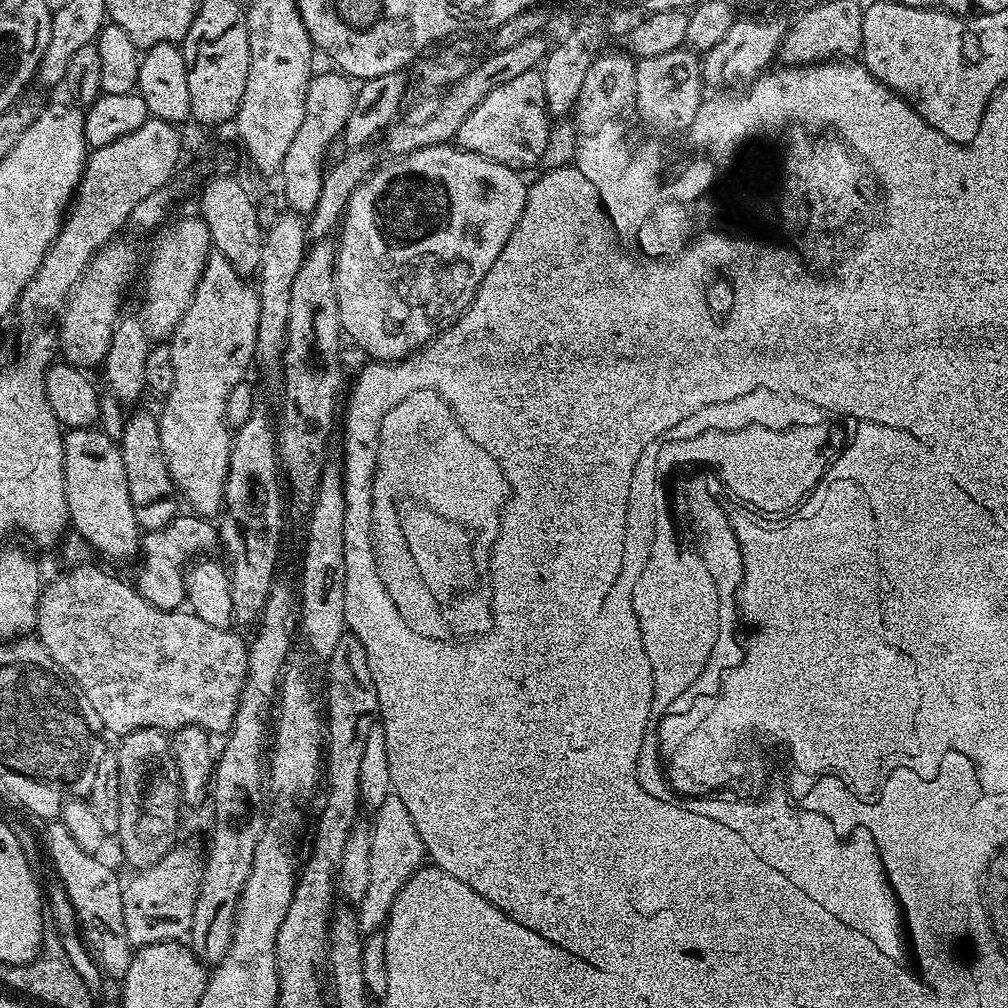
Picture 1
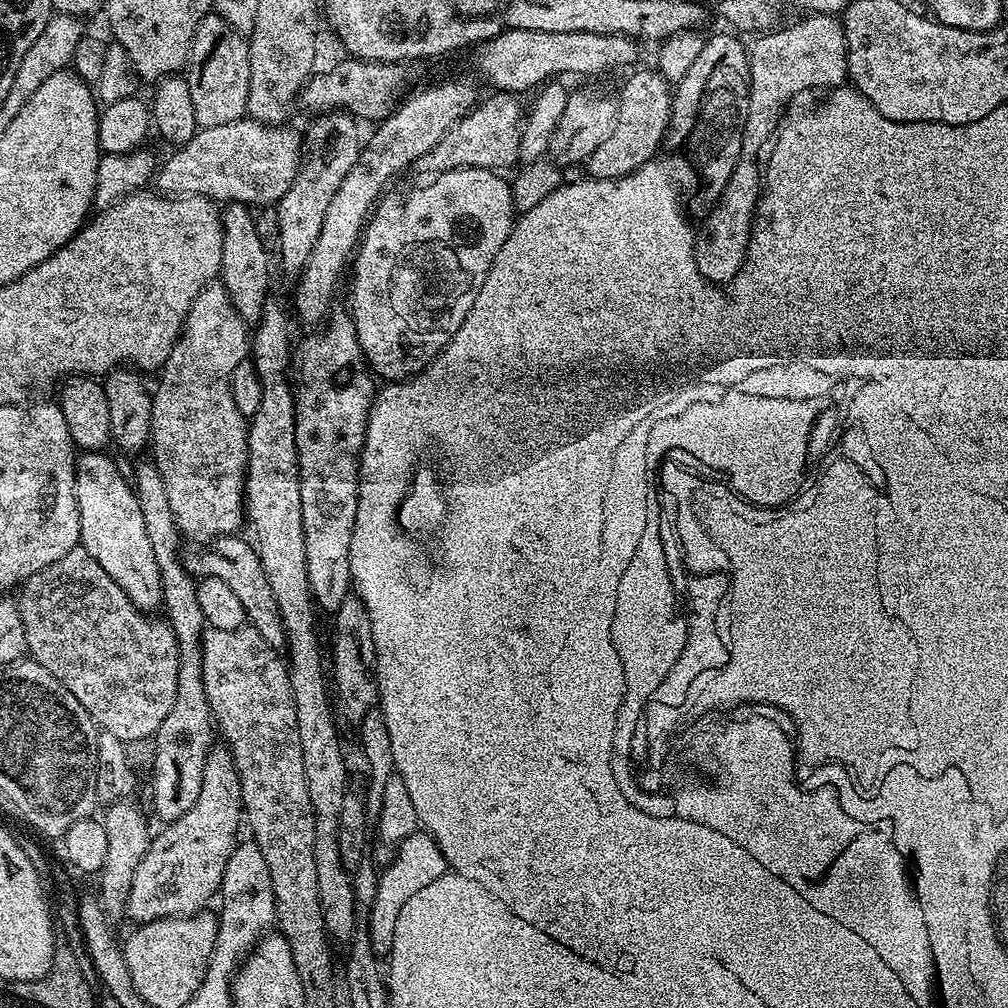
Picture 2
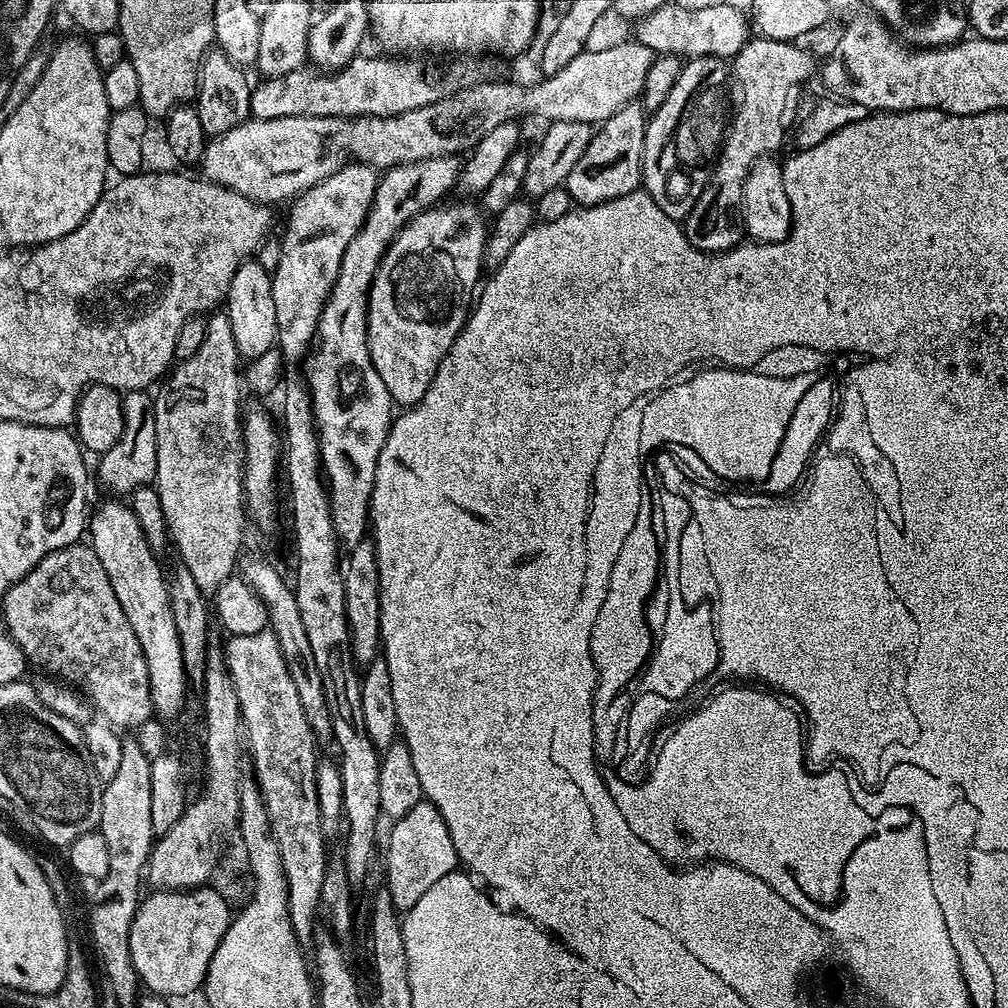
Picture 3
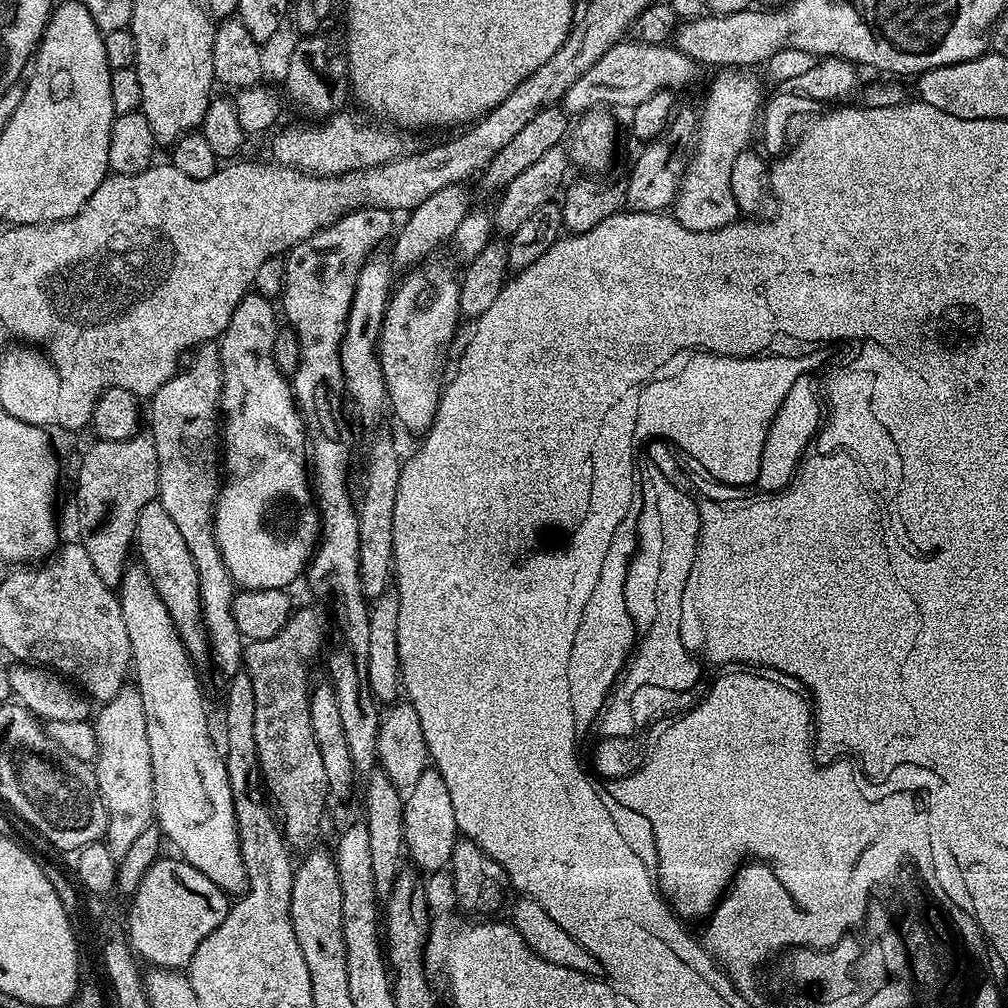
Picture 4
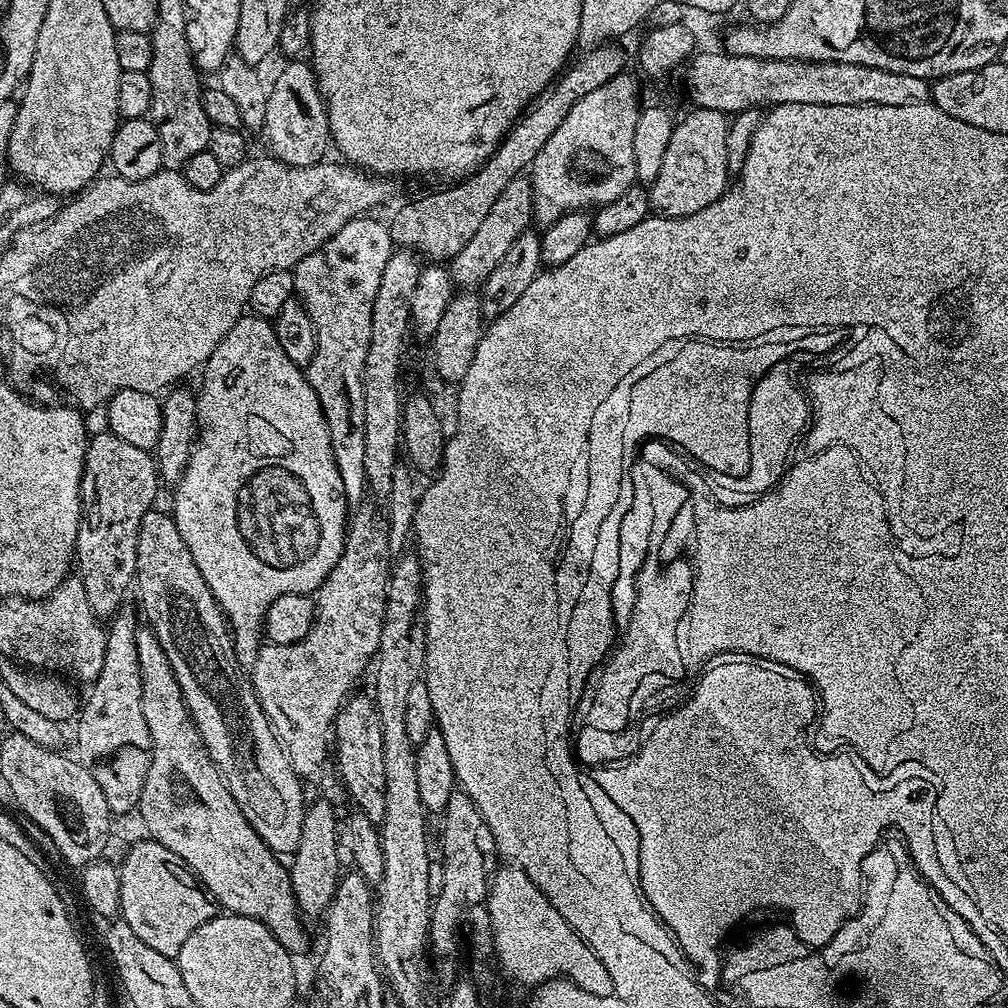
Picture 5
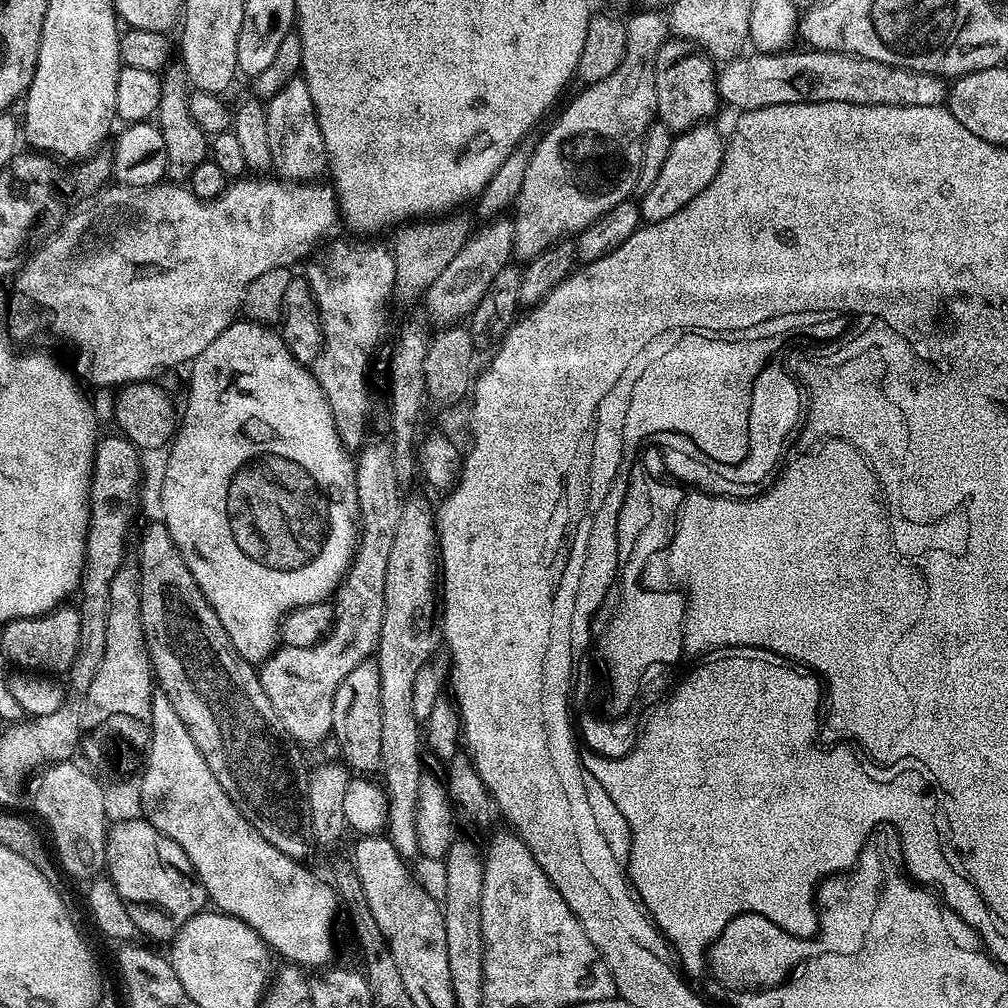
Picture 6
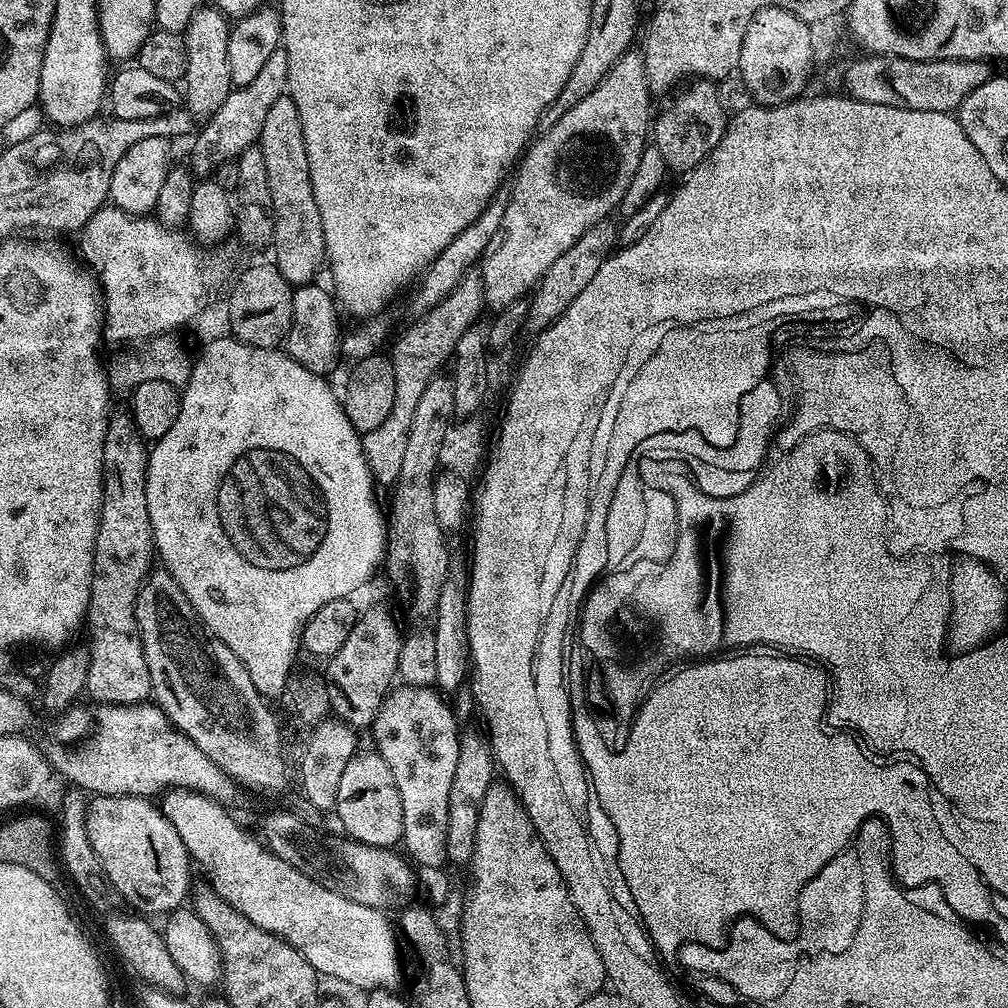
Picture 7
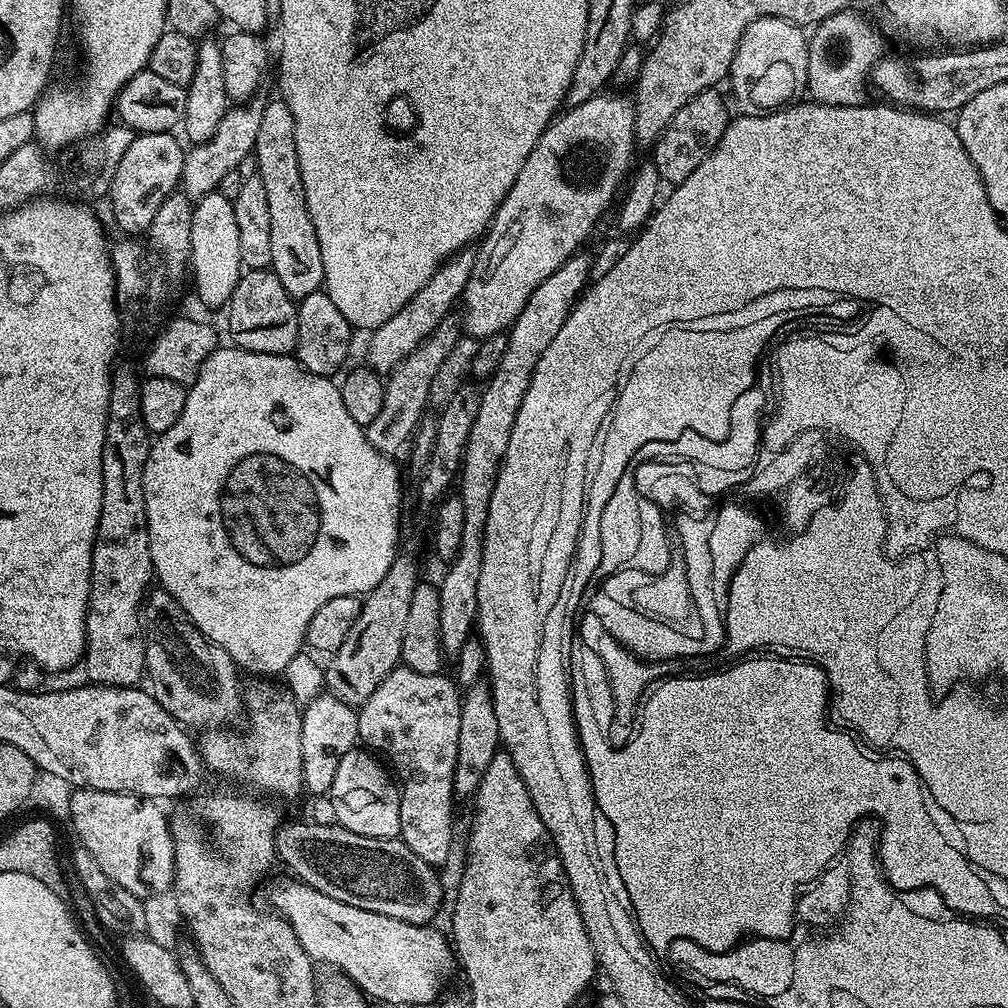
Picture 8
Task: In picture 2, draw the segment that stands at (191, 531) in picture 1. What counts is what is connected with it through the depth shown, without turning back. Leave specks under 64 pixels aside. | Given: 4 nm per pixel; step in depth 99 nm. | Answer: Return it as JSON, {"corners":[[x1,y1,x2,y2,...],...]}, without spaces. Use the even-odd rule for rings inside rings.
{"corners":[[240,534,215,536,203,546,192,546,189,552,187,549,183,553,184,565,186,570,197,578,206,576,222,578,226,582,226,586,230,586,230,590,234,590,234,594,241,600,247,623,251,628,258,630,258,634,262,634,262,638,270,641,273,648,283,649,286,644,285,632,277,599,270,590,269,579,266,578,258,552,249,541,247,544,242,537,243,535]]}

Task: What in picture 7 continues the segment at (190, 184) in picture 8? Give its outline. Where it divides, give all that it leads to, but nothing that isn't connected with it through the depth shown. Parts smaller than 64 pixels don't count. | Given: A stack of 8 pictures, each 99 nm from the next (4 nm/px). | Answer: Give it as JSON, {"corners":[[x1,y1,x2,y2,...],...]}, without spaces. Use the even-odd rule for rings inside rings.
{"corners":[[281,46,274,50,274,54,270,54,270,59,263,64,262,71,251,82,246,82,246,86,241,88,233,87,226,102,222,102,222,106,218,106,218,110,214,110,214,114,203,121,202,127,191,141,193,144,190,167,197,177,204,178,215,173,222,162,236,160,248,147,259,141,266,114,270,114,274,102,278,102,278,98,287,93,289,74,286,50]]}

